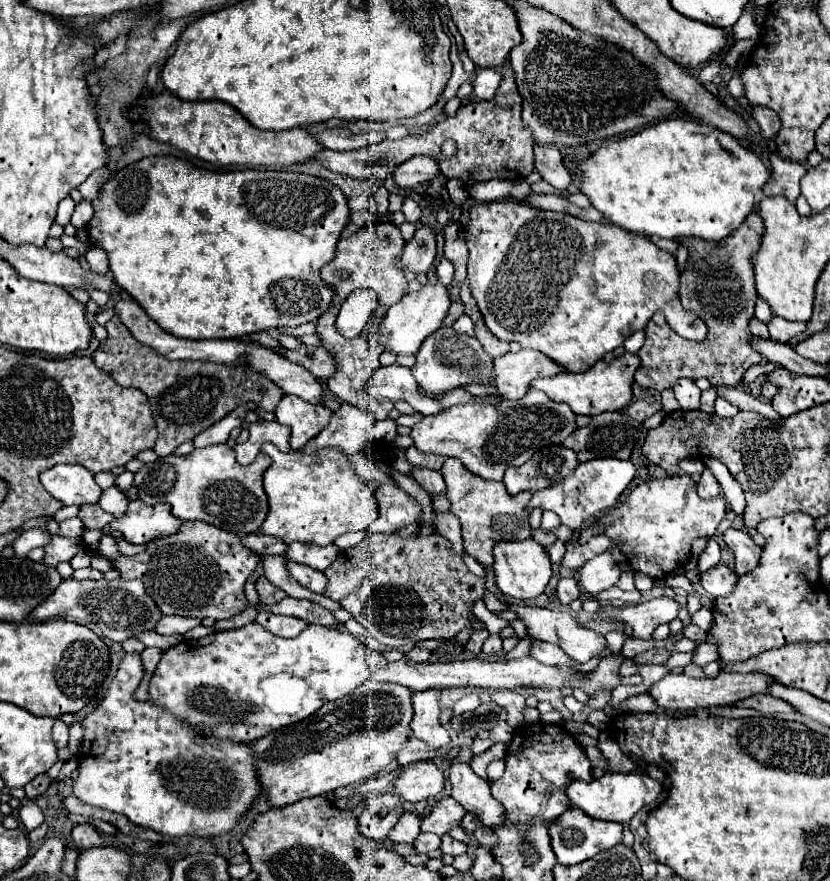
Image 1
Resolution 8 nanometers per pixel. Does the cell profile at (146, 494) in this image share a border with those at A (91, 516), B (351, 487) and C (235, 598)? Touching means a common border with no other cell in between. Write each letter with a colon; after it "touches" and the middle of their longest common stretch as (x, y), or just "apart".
A: apart
B: touches (263, 487)
C: touches (214, 526)

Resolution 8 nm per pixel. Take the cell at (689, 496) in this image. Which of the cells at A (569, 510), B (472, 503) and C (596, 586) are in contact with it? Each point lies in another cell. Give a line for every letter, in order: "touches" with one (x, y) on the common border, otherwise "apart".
A: touches (607, 511)
B: apart
C: touches (632, 566)

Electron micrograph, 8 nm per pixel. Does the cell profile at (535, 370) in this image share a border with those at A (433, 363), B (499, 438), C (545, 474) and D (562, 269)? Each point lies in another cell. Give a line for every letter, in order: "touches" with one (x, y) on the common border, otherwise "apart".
A: touches (493, 370)
B: touches (516, 398)
C: apart
D: touches (546, 356)

